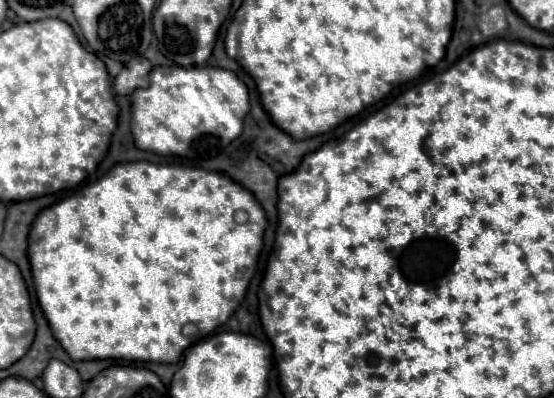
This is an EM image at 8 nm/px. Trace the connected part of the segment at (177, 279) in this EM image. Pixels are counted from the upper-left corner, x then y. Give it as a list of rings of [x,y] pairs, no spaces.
[[[151,162],[117,164],[99,182],[83,184],[77,190],[77,196],[71,194],[69,198],[45,208],[33,222],[33,228],[29,232],[27,252],[29,252],[33,284],[37,290],[39,306],[51,326],[53,336],[57,338],[59,344],[63,342],[65,352],[73,360],[125,360],[127,362],[141,360],[141,362],[165,362],[165,364],[179,362],[183,350],[191,344],[191,340],[181,334],[181,328],[187,322],[197,324],[200,336],[206,338],[206,334],[212,334],[217,326],[225,324],[241,304],[251,278],[255,274],[255,262],[263,246],[265,226],[267,226],[267,218],[263,208],[255,200],[255,196],[225,174],[207,172],[201,168],[187,168],[187,166],[171,166],[171,164],[161,166]]]

